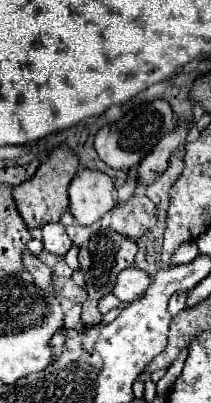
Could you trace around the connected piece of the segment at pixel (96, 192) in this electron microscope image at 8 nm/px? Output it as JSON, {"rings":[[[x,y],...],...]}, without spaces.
{"rings":[[[79,170],[69,186],[71,214],[77,224],[91,226],[115,206],[113,182],[105,172]]]}

